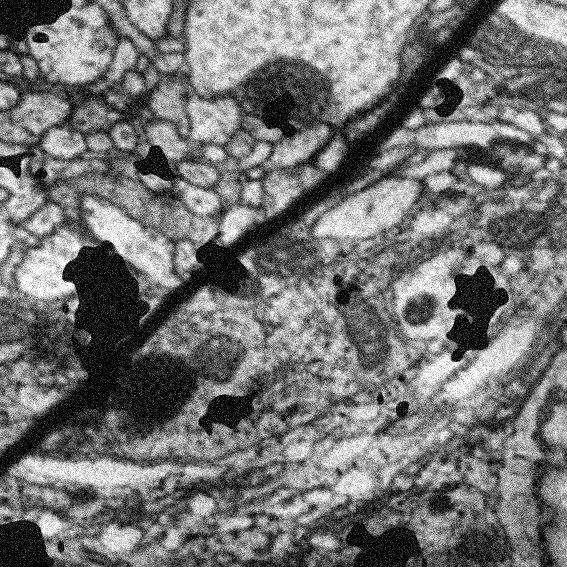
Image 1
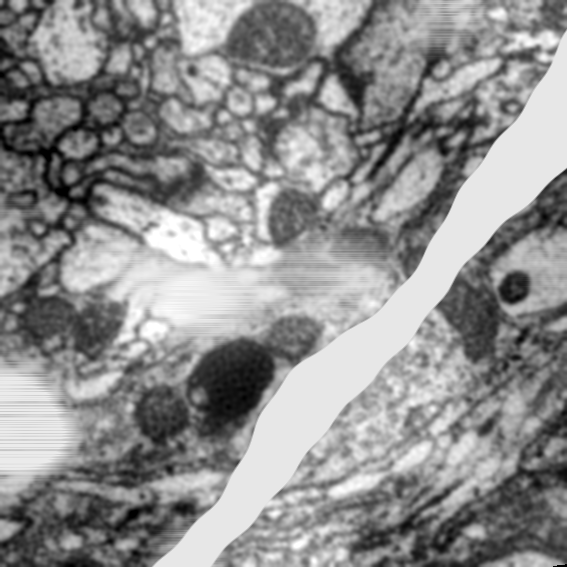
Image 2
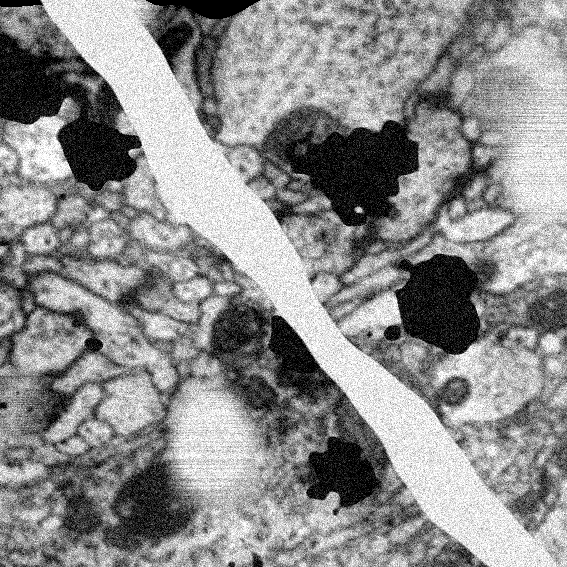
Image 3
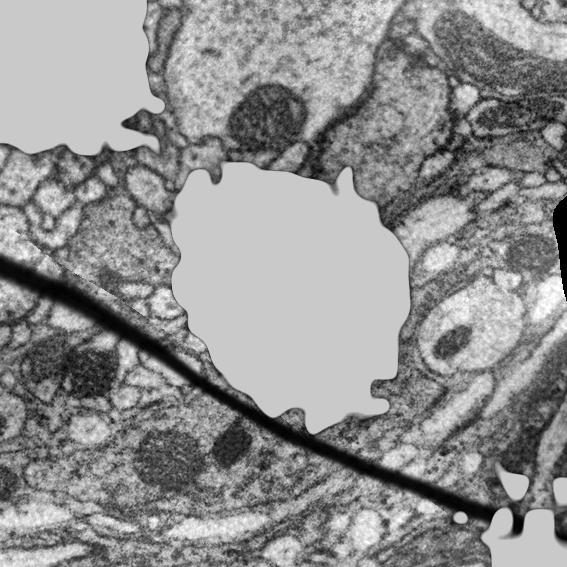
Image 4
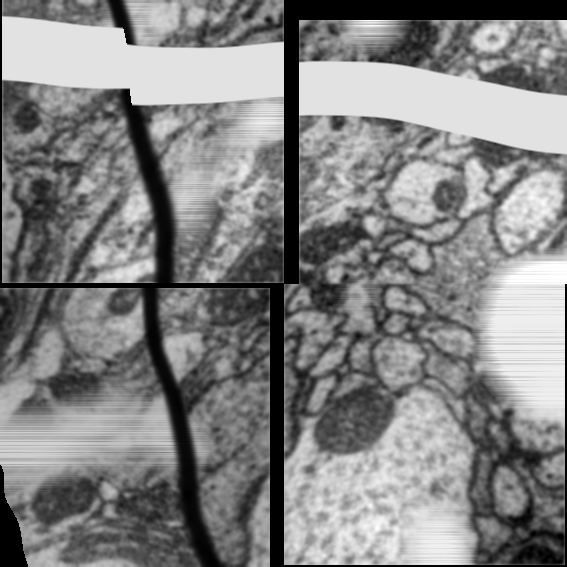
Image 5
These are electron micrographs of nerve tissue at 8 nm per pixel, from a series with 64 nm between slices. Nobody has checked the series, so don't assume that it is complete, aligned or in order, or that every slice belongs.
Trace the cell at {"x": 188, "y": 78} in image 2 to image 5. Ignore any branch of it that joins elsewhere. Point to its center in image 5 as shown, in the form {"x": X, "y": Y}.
{"x": 397, "y": 363}

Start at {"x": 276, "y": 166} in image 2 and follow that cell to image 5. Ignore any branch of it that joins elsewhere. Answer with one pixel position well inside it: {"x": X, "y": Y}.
{"x": 329, "y": 360}

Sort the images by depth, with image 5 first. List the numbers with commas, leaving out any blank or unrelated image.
5, 4, 1, 2, 3

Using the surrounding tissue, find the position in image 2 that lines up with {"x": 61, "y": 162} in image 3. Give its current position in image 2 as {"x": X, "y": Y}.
{"x": 84, "y": 63}

